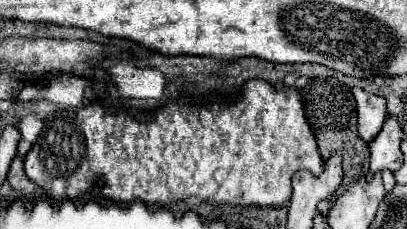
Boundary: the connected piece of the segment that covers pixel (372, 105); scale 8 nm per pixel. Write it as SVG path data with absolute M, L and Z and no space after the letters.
M352 88L352 94L358 110L358 136L364 142L372 142L386 120L386 100L382 96L364 92L362 88Z

